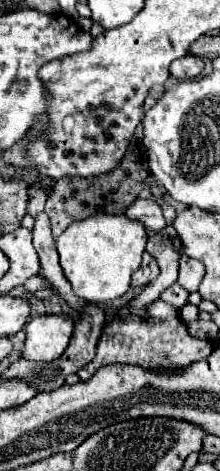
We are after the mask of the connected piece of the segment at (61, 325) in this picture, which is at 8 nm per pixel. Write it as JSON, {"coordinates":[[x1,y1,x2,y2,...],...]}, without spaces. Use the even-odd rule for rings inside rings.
{"coordinates":[[65,312,31,320,25,328,27,340,23,348,23,358,33,362,57,360,69,346,73,330,75,330,75,318,71,318]]}

